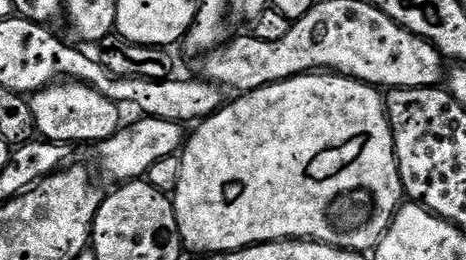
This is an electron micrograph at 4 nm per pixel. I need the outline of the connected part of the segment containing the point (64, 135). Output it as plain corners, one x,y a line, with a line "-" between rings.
55,81
42,91
29,96
32,117
37,134
43,140
63,145
95,143
101,145
111,139
123,126
124,120
119,104
96,93
87,83
77,81

